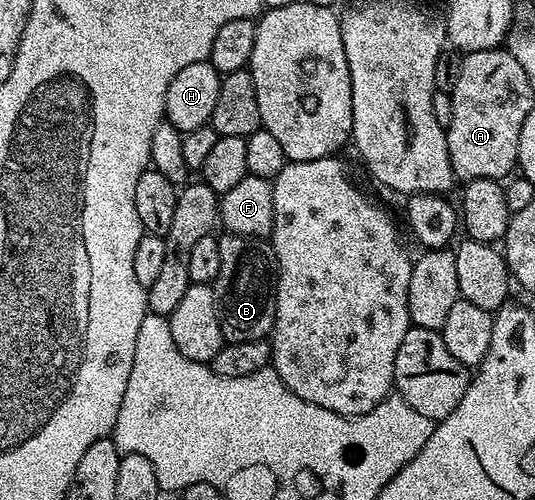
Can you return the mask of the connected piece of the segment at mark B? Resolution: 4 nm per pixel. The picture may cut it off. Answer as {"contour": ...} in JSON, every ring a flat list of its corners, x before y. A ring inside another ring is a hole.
{"contour":[[227,231,218,236,218,245,220,274,216,274,212,287,223,341,231,344,267,339,274,330,276,318,274,295,278,289,278,263,274,245,266,238]]}

